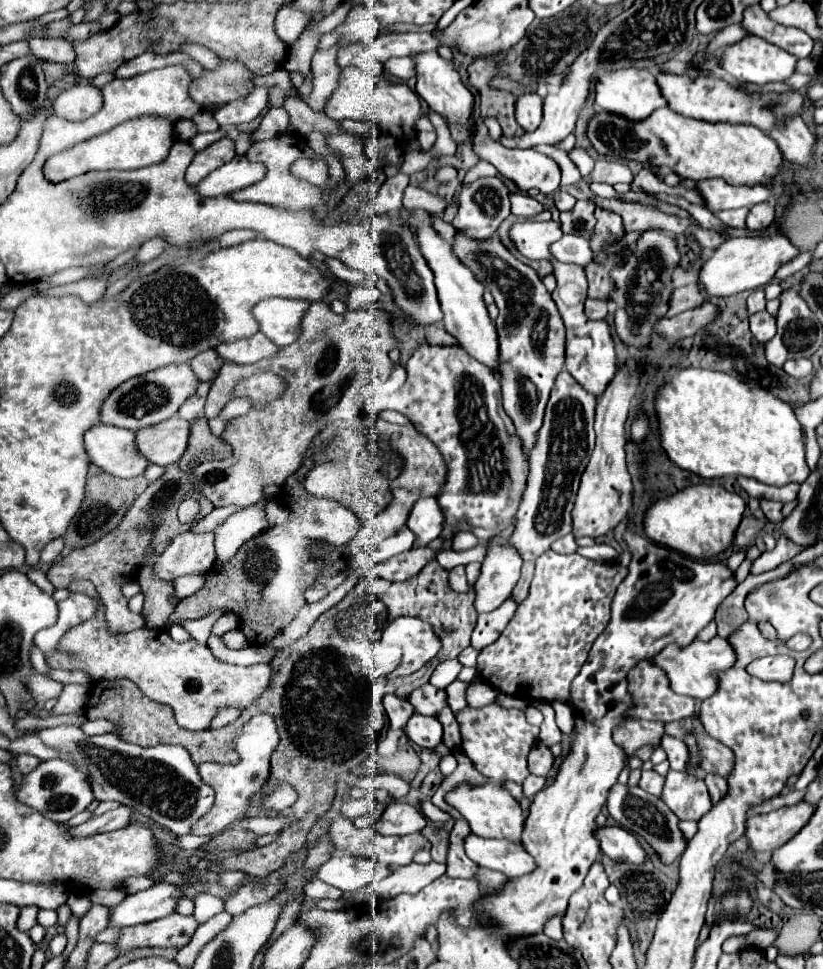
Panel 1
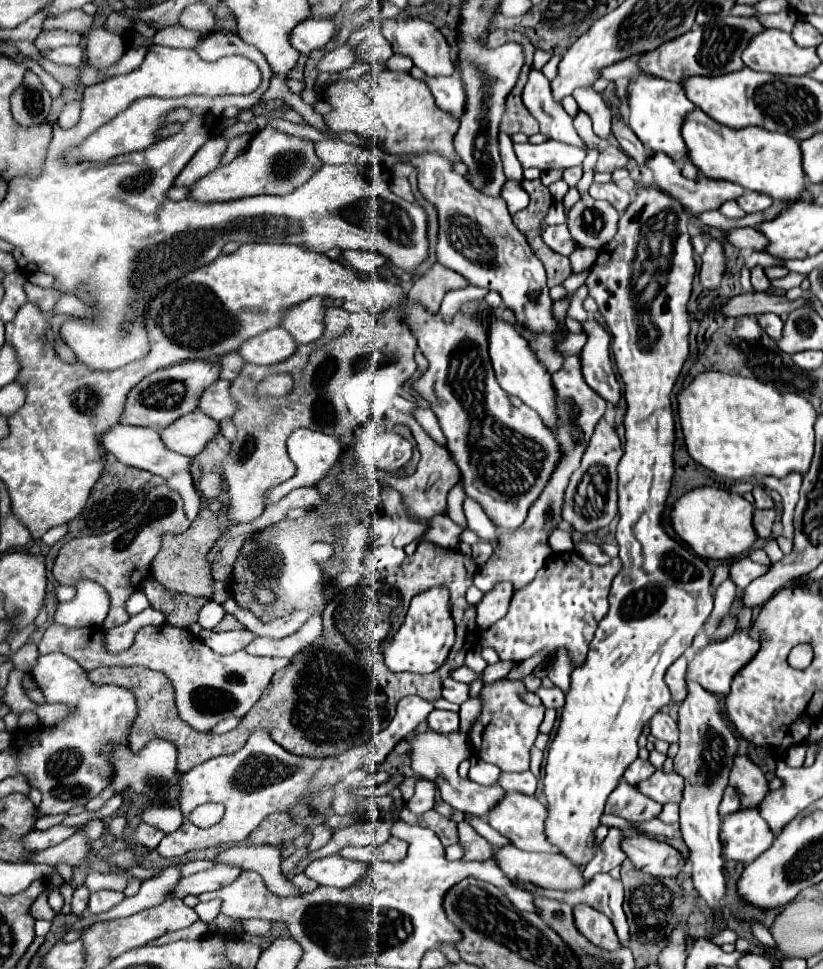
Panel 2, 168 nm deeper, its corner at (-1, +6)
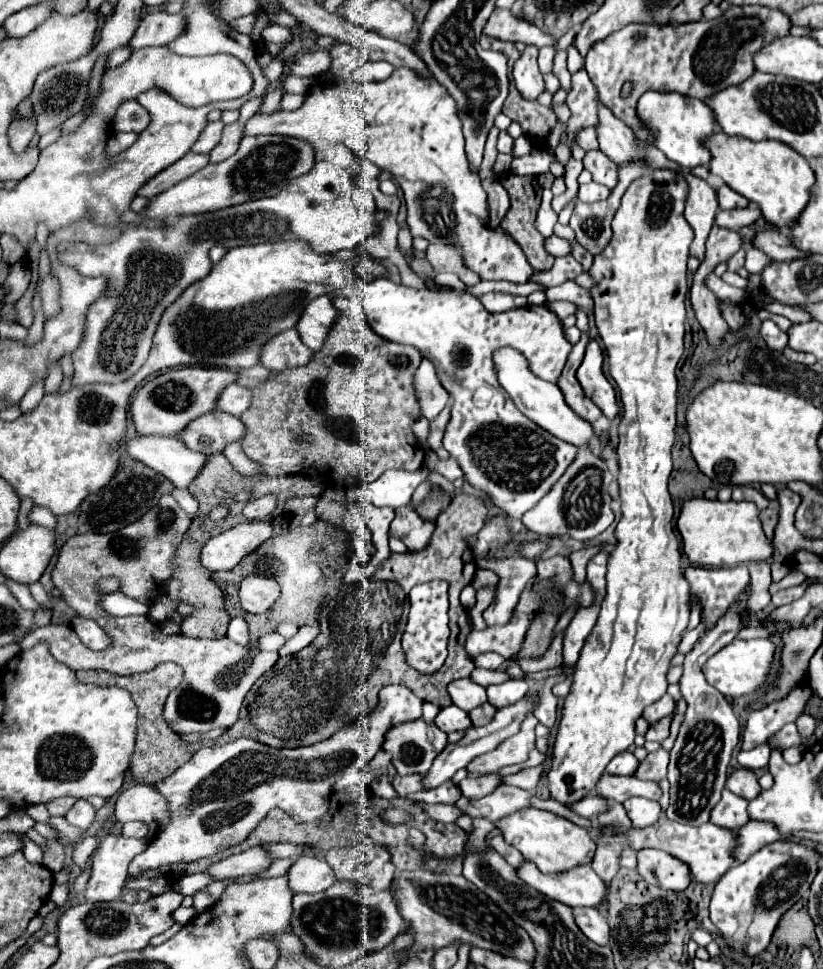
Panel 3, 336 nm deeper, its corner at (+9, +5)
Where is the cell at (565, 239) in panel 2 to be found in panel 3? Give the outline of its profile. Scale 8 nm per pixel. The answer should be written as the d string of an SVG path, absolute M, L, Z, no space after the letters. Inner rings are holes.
M546 188L544 190L544 196L542 196L542 206L540 206L538 218L536 218L536 230L544 238L550 238L552 236L552 228L558 222L558 214L550 208L550 200L552 200L552 192Z

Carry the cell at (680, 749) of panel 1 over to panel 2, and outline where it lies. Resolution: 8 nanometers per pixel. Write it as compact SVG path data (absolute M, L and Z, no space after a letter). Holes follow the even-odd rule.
M656 713L650 719L650 733L656 739L676 743L678 741L678 723L668 713Z

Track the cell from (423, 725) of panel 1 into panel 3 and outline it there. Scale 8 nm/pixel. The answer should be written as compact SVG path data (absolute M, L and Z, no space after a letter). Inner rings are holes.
M448 706L448 708L442 708L434 720L434 724L444 730L444 732L454 732L454 730L466 730L470 728L470 718L468 718L468 712L460 710L460 708L454 708L454 706Z

